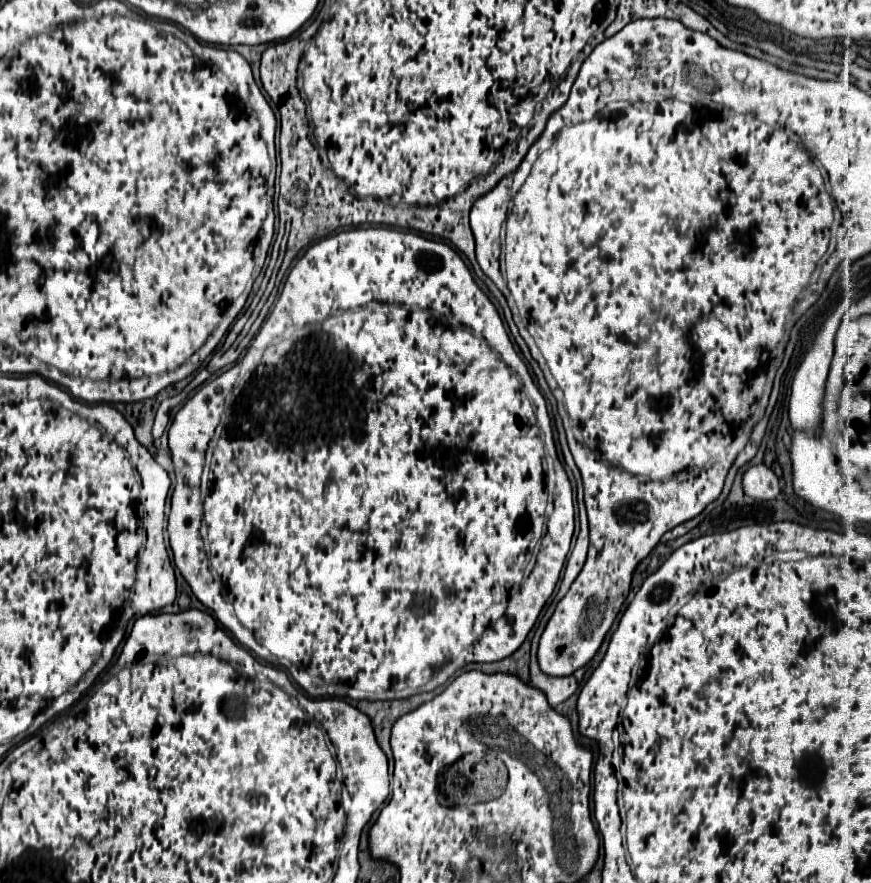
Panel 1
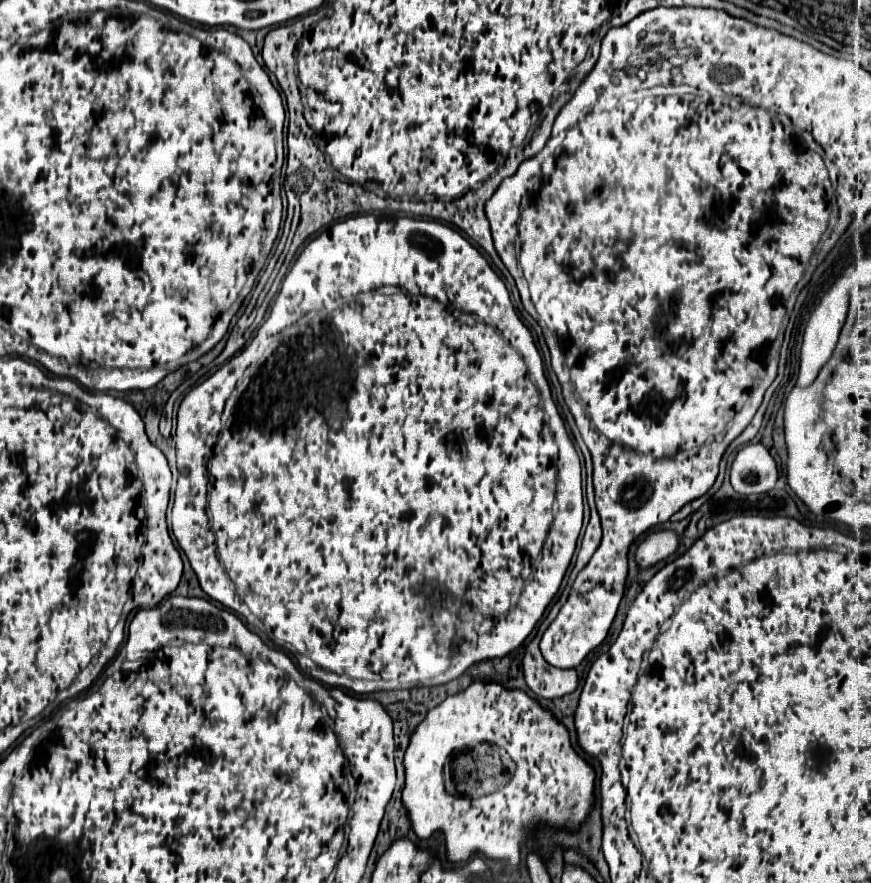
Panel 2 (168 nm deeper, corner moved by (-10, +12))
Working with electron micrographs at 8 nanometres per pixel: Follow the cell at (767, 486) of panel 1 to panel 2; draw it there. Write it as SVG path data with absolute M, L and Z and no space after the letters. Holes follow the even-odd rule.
M761 442L743 446L731 464L731 486L739 494L767 492L775 488L777 476L777 464Z

